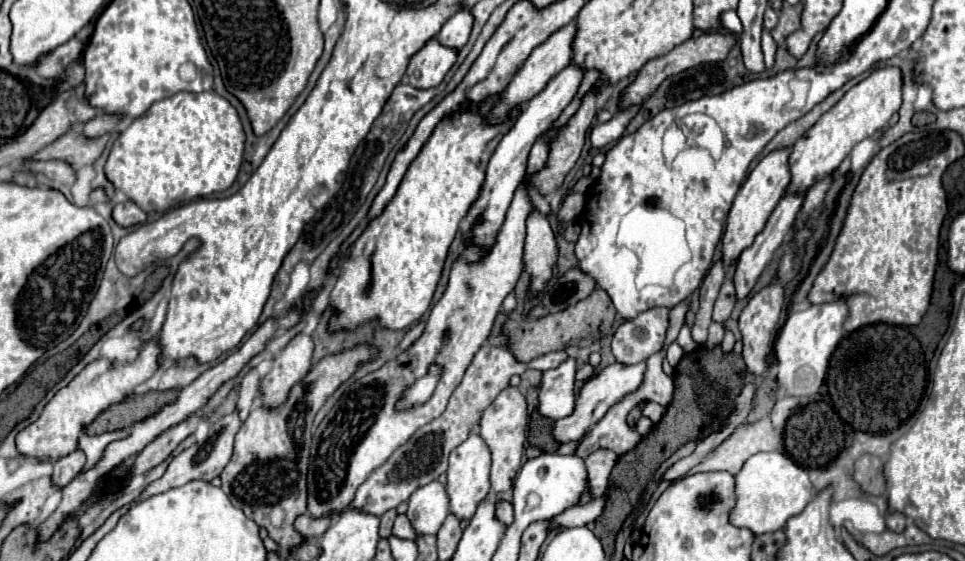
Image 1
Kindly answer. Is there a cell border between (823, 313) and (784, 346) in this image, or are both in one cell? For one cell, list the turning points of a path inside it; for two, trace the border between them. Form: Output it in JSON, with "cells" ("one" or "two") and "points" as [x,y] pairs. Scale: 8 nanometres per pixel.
{"cells":"one","points":[[820,321],[809,332],[799,345]]}

